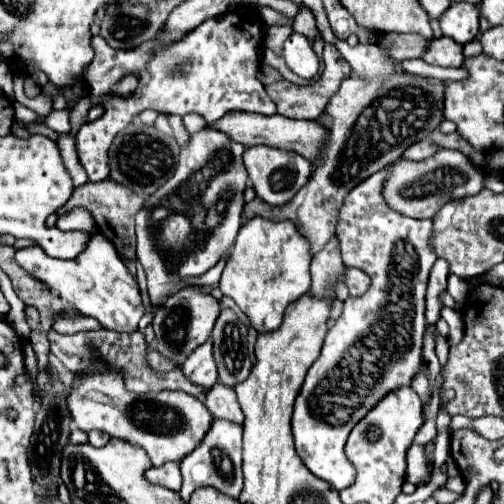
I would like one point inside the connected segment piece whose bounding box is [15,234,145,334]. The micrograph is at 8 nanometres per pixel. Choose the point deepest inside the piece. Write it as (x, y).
(96, 283)

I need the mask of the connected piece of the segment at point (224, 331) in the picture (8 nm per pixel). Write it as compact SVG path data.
M223 308L211 336L215 344L215 362L219 368L217 382L235 388L235 384L243 382L251 372L251 360L247 350L247 326L239 322L233 310Z

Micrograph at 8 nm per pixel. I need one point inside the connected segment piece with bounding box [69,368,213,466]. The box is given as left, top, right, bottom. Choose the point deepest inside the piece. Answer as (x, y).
(168, 424)

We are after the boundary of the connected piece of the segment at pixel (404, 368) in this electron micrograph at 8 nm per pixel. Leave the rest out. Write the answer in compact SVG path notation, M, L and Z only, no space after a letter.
M387 168L375 172L361 184L357 184L343 200L339 210L335 234L341 238L341 254L347 266L357 266L365 274L371 276L371 288L361 298L347 298L341 318L329 328L325 336L325 344L321 356L309 368L305 384L295 400L293 410L293 438L295 450L305 462L305 466L319 478L333 484L337 490L343 490L355 482L355 468L347 460L343 448L353 426L377 404L383 400L387 392L395 388L411 386L411 380L425 370L423 362L423 334L427 328L425 322L425 290L431 266L437 256L429 244L431 238L431 220L415 220L407 218L387 206L381 196L381 186L387 178Z

